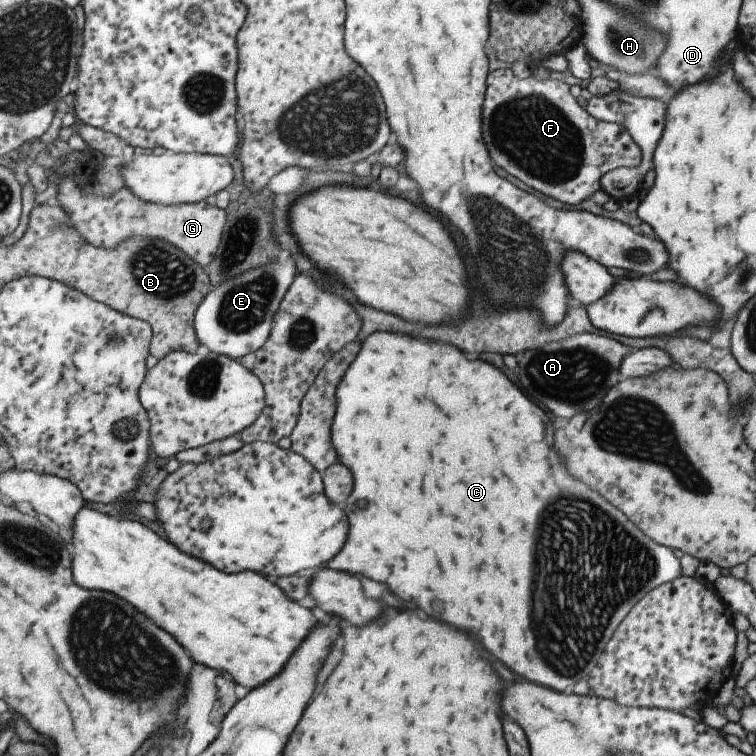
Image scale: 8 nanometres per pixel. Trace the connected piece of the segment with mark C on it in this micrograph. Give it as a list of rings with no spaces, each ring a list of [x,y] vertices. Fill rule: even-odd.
[[[377,331],[371,333],[367,338],[362,340],[359,350],[355,355],[355,360],[347,367],[345,374],[338,382],[335,391],[335,410],[330,426],[330,439],[333,448],[336,450],[338,456],[337,462],[343,462],[343,466],[351,472],[353,476],[353,492],[349,494],[349,498],[345,500],[345,508],[342,506],[342,510],[345,510],[345,516],[349,520],[349,534],[345,538],[345,546],[341,545],[340,551],[330,558],[325,566],[330,569],[343,571],[344,573],[351,572],[351,574],[363,574],[371,580],[377,580],[381,584],[387,584],[389,590],[403,602],[413,602],[417,608],[421,608],[427,616],[431,618],[437,618],[437,620],[443,620],[455,628],[461,628],[461,630],[469,630],[483,646],[489,654],[493,654],[495,658],[499,658],[507,668],[511,668],[515,674],[519,674],[521,678],[529,680],[529,682],[537,682],[537,684],[543,684],[547,688],[553,688],[556,691],[565,691],[566,688],[571,688],[579,680],[586,680],[589,671],[595,666],[599,656],[602,656],[605,643],[611,638],[613,630],[617,628],[617,624],[625,618],[625,614],[631,610],[631,607],[639,600],[643,598],[649,590],[653,590],[656,586],[671,582],[675,578],[681,576],[681,568],[679,566],[679,559],[673,554],[673,550],[670,548],[661,546],[656,542],[653,542],[650,538],[647,538],[634,524],[631,524],[623,513],[617,508],[613,508],[609,502],[605,502],[601,495],[590,489],[590,486],[585,486],[584,482],[577,482],[573,480],[565,466],[563,466],[563,460],[559,458],[557,450],[553,448],[553,426],[549,422],[549,418],[545,416],[543,410],[539,410],[533,402],[529,402],[521,392],[519,388],[515,388],[495,366],[483,362],[483,360],[467,360],[457,348],[453,346],[447,346],[447,344],[437,344],[437,342],[419,342],[415,338],[409,338],[409,336],[395,336],[395,334],[389,334],[385,331]]]

